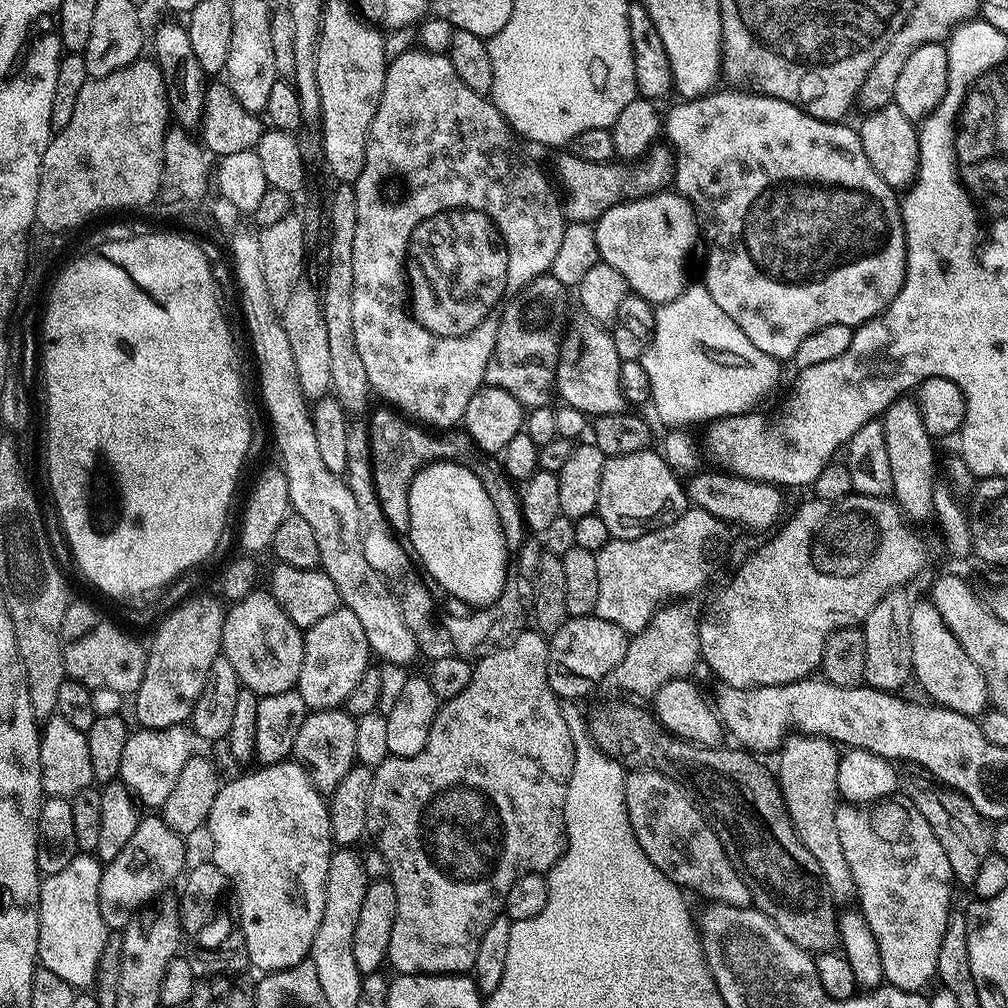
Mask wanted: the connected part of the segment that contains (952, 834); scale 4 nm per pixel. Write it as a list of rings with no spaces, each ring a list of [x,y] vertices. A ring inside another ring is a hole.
[[[932,786],[928,796],[915,797],[914,803],[917,810],[930,822],[930,826],[936,832],[938,842],[942,842],[942,850],[950,858],[950,870],[952,879],[957,885],[970,886],[974,878],[978,878],[978,870],[982,862],[993,851],[992,828],[989,821],[981,816],[979,810],[974,807],[961,792],[947,786]]]

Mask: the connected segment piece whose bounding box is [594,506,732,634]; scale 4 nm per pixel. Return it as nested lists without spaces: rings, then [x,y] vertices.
[[[687,507],[684,513],[674,522],[662,526],[653,532],[642,534],[629,540],[609,539],[606,546],[596,553],[598,562],[598,602],[595,616],[606,618],[606,622],[614,622],[614,626],[622,626],[629,634],[641,632],[650,622],[650,618],[665,602],[673,598],[688,598],[696,592],[716,571],[720,563],[728,556],[728,547],[732,544],[732,536],[728,533],[729,525],[701,508]]]

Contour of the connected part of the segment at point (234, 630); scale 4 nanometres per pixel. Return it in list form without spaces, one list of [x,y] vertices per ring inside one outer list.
[[[253,590],[225,611],[222,626],[222,655],[234,666],[241,685],[257,697],[282,694],[296,688],[302,670],[304,632],[278,606],[271,591]]]

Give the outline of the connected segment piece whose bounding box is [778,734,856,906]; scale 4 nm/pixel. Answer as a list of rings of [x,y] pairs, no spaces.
[[[792,734],[779,749],[779,756],[780,793],[802,846],[806,846],[806,850],[814,854],[818,866],[822,866],[822,878],[826,878],[832,901],[838,906],[853,903],[856,900],[854,874],[850,874],[850,862],[846,862],[846,854],[842,854],[842,841],[838,839],[836,821],[836,809],[840,800],[838,762],[841,757],[837,745],[823,736]]]

